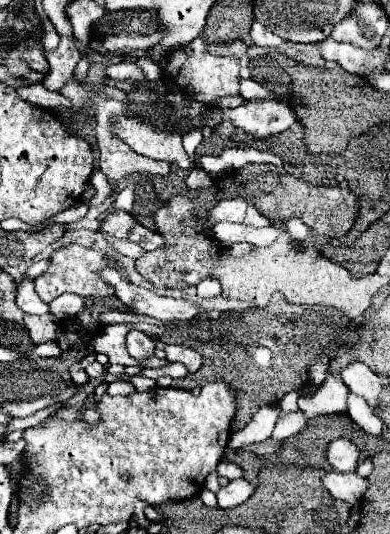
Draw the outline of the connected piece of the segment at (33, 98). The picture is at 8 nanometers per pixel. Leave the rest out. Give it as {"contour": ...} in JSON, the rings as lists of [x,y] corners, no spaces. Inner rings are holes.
{"contour":[[[31,84],[19,88],[19,96],[41,106],[41,108],[69,108],[71,100],[65,98],[61,92],[51,92],[43,84]]]}

